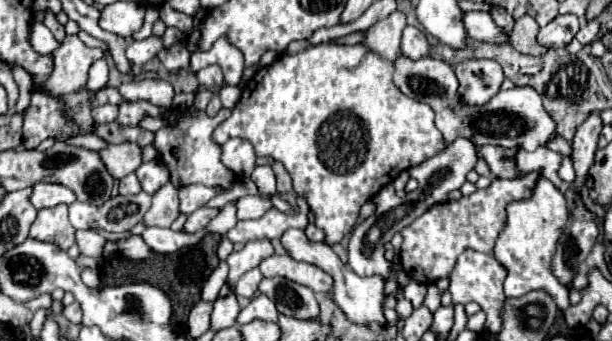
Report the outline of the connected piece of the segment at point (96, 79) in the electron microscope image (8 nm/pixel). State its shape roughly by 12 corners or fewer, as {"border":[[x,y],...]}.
{"border":[[101,58],[89,70],[87,88],[107,88],[109,68]]}

